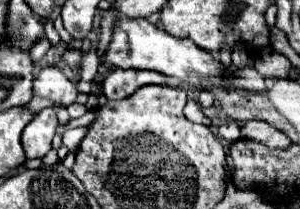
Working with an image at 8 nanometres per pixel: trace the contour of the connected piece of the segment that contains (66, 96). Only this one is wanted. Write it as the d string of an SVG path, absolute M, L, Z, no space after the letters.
M45 67L35 77L33 95L47 97L59 107L69 107L77 97L77 89L57 67Z

